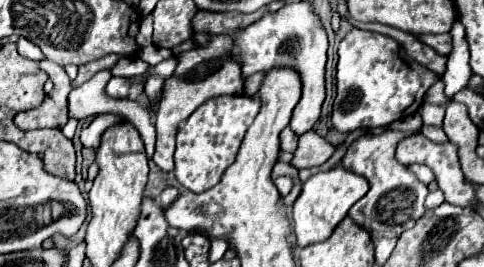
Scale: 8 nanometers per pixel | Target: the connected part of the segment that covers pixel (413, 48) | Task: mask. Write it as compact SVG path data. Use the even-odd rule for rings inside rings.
M351 20L351 22L353 22L355 26L359 26L362 30L369 30L392 37L399 42L399 44L403 44L405 52L407 52L413 60L425 64L427 68L431 68L431 70L437 72L439 76L445 74L445 62L447 62L447 60L445 60L441 54L437 54L433 48L429 48L427 44L423 44L421 40L417 40L415 36L380 23L362 23L355 22L355 20Z

